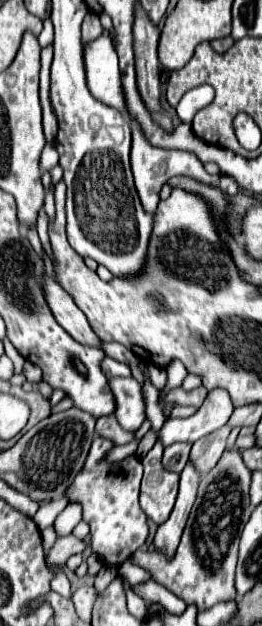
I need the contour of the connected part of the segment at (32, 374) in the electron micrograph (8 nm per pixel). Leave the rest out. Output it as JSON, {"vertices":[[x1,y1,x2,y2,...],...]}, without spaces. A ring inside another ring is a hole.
{"vertices":[[27,360,23,366,23,373,29,382,36,383,42,380,42,370]]}

